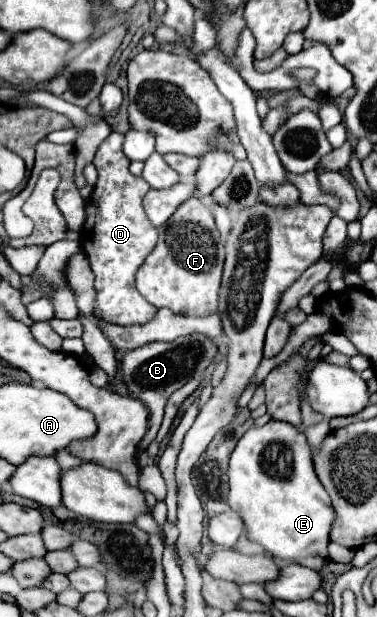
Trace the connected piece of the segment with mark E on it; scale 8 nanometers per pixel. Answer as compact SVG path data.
M269 420L265 426L253 426L245 436L241 436L229 462L229 506L243 518L247 538L261 544L269 556L285 562L297 562L317 572L331 562L327 546L329 532L335 522L335 510L329 494L315 476L311 448L299 428L287 422Z

